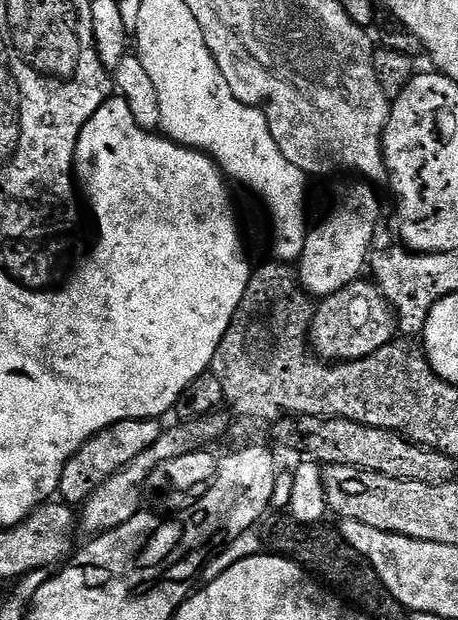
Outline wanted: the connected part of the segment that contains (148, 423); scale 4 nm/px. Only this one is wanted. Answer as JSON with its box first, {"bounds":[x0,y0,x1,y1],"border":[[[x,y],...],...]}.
{"bounds":[59,418,162,507],"border":[[[131,418],[95,434],[89,442],[82,444],[82,448],[78,448],[78,452],[74,452],[74,456],[70,456],[70,460],[62,468],[59,497],[69,506],[79,507],[102,484],[106,484],[110,476],[126,468],[126,464],[142,456],[142,452],[154,445],[162,433],[160,424],[154,418]]]}

